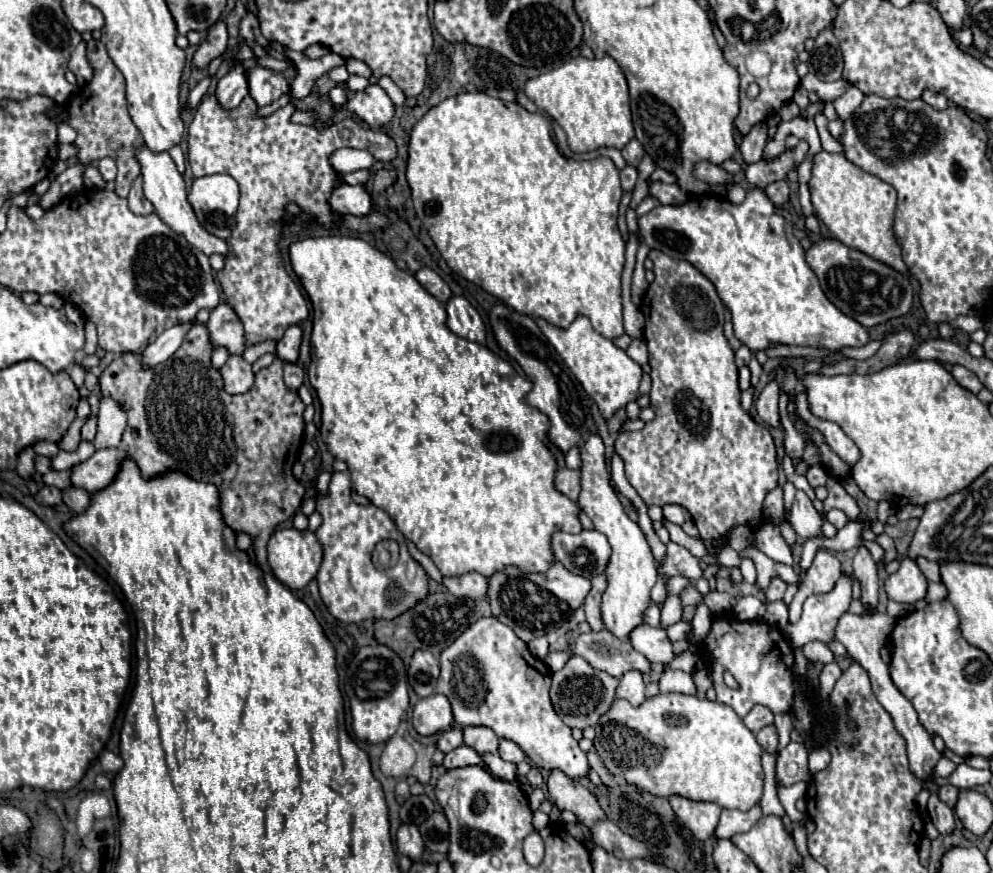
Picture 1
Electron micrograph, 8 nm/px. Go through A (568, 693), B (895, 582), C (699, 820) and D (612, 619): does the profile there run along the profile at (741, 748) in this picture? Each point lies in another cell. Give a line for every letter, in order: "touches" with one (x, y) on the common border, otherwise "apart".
A: touches (604, 712)
B: apart
C: touches (697, 801)
D: apart

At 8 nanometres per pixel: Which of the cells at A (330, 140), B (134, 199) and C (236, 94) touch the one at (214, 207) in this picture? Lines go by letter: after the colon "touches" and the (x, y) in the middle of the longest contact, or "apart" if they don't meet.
A: touches (238, 197)
B: apart
C: apart

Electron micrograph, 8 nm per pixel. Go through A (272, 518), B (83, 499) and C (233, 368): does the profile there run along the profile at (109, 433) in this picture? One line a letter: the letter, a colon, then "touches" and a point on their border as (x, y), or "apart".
A: touches (123, 411)
B: apart
C: apart

